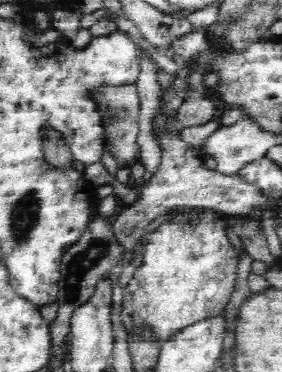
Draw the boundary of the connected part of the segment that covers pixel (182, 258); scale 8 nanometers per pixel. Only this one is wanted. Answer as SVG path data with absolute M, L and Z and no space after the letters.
M201 208L199 212L187 209L187 211L177 213L175 217L167 219L150 233L143 262L122 291L120 319L127 333L131 330L137 332L149 326L157 332L159 340L164 342L181 328L187 327L197 320L205 319L207 316L223 312L235 291L237 261L239 261L240 255L240 252L227 239L224 219L225 214L209 208Z

